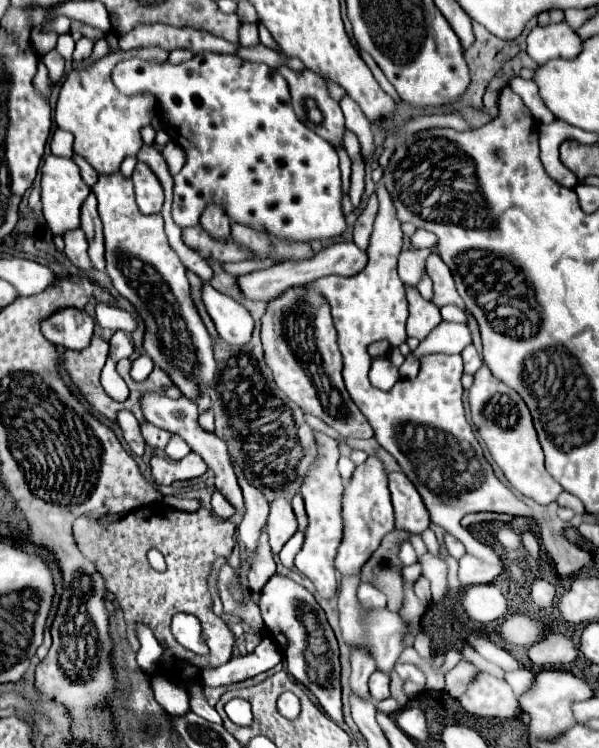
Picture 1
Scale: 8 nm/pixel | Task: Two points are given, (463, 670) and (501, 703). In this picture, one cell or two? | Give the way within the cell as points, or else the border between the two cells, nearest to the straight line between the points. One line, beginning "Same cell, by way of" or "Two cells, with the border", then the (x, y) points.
Two cells, with the border (458, 699), (465, 692), (470, 681), (475, 679), (477, 674), (480, 674)

